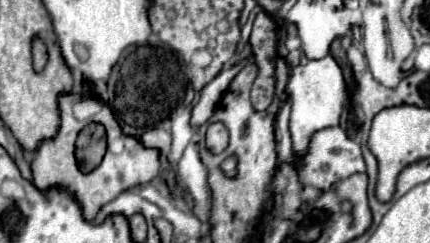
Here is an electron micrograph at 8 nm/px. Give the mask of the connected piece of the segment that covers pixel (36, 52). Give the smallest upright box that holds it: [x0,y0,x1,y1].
[33,38,47,72]

